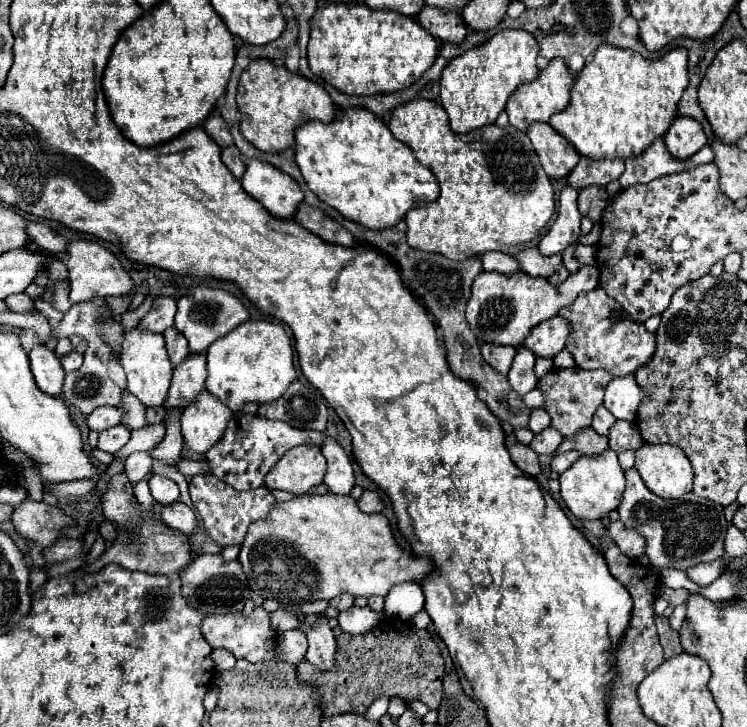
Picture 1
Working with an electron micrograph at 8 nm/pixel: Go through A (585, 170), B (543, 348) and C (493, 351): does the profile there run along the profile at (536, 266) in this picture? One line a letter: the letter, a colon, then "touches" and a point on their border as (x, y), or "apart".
A: apart
B: apart
C: apart

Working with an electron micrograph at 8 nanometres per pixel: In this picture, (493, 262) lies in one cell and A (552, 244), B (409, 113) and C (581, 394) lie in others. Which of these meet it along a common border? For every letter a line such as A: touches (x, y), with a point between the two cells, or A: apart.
A: apart
B: touches (494, 250)
C: apart

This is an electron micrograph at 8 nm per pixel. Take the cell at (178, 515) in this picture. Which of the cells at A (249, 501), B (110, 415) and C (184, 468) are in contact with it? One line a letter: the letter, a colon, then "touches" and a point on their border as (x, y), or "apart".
A: touches (196, 514)
B: apart
C: apart

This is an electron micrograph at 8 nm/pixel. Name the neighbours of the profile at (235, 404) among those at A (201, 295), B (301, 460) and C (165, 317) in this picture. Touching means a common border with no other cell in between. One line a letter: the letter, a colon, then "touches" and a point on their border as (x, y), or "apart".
A: touches (225, 334)
B: apart
C: apart

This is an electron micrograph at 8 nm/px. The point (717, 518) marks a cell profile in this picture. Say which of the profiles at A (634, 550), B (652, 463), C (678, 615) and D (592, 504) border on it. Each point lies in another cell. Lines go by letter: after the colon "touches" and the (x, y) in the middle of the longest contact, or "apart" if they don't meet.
A: touches (637, 531)
B: touches (653, 492)
C: apart
D: touches (622, 491)

